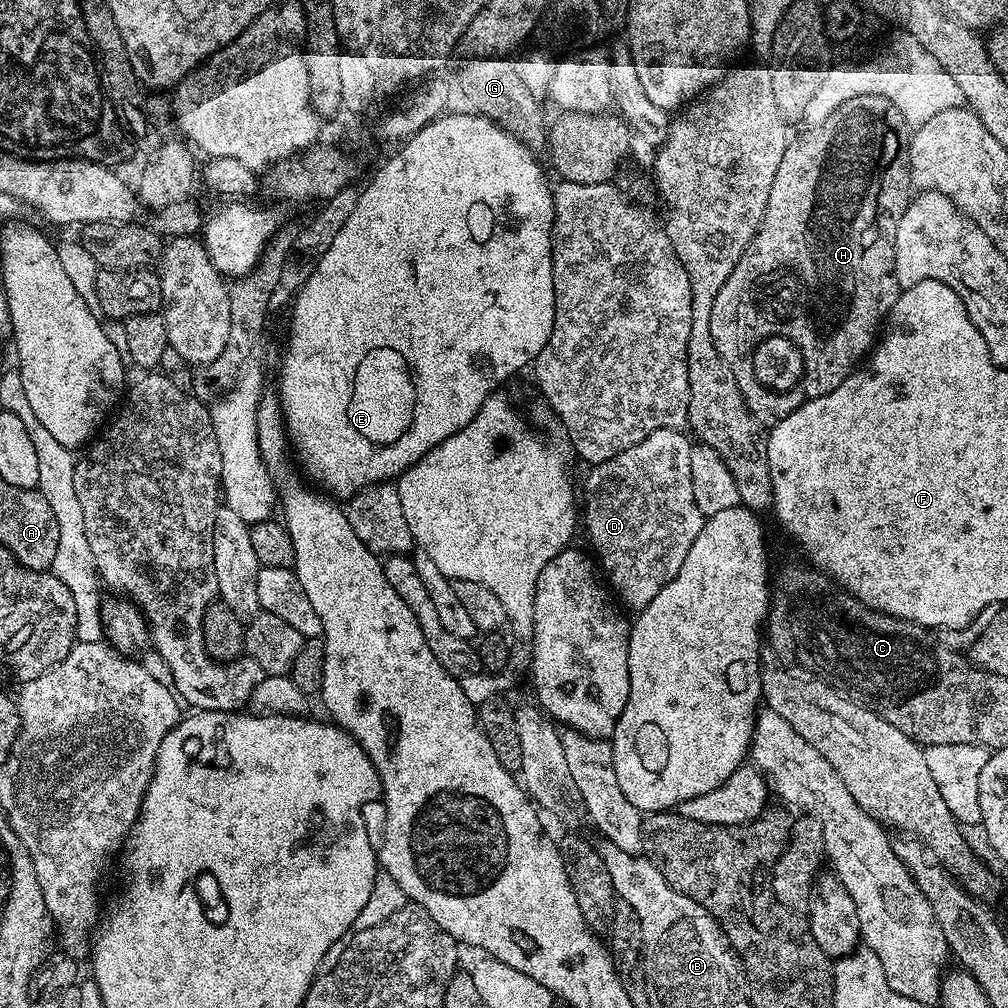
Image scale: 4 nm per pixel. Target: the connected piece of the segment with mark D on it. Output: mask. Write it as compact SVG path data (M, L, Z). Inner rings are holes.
M663 428L662 430L654 430L654 434L650 434L646 438L642 438L642 442L638 442L634 446L630 446L630 450L622 450L622 454L618 454L617 456L615 456L614 458L610 458L606 462L602 462L601 464L589 467L587 469L588 477L586 477L584 480L584 504L582 500L582 528L583 531L584 528L586 531L588 531L588 540L590 543L592 543L593 548L591 548L591 551L594 553L594 556L594 551L596 551L597 557L595 556L595 559L598 561L598 564L598 559L600 559L600 564L602 567L604 567L605 574L608 575L609 581L607 580L607 583L610 585L610 588L610 583L612 583L613 589L611 588L611 591L614 593L614 596L614 591L616 591L617 597L615 596L615 599L619 601L621 605L623 605L622 603L624 603L625 606L628 607L630 611L632 611L632 614L639 614L639 612L641 612L643 608L645 608L646 606L650 606L650 602L654 602L655 596L657 596L658 593L661 592L662 586L666 586L667 584L669 584L669 582L672 581L673 578L678 574L678 570L682 570L682 562L686 562L686 554L688 551L690 551L690 546L694 546L694 538L698 538L698 530L702 530L702 526L704 525L704 521L706 519L705 516L703 516L703 514L701 514L701 512L698 510L698 506L694 502L694 482L690 478L690 454L692 453L694 444L693 441L689 439L687 435L685 435L686 437L684 437L684 434L685 433L683 431L677 430L675 428Z

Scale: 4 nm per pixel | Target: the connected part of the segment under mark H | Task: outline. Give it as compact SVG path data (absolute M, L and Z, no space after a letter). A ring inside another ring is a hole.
M862 94L844 102L838 110L830 114L826 122L809 124L804 130L797 140L796 137L789 139L786 154L782 154L782 162L778 165L778 174L774 174L774 182L770 186L770 202L766 202L766 214L760 228L754 234L750 246L746 246L742 258L738 258L738 266L730 270L730 278L726 278L722 290L718 290L718 298L714 298L714 310L710 310L710 335L714 337L714 346L718 346L718 354L722 354L726 366L734 370L734 378L738 382L744 405L761 426L782 422L786 414L794 414L794 410L798 410L798 406L806 401L822 394L830 394L830 390L838 390L845 378L851 376L861 361L869 355L882 325L887 321L888 314L902 291L894 274L894 238L898 234L898 222L902 222L902 214L906 214L912 200L910 198L914 195L908 153L910 129L903 120L902 112L888 98ZM768 332L784 332L784 336L792 336L792 340L796 340L800 348L804 348L804 360L808 360L808 380L804 380L804 384L800 384L800 388L796 388L792 396L768 396L767 383L752 377L754 366L750 366L748 352L752 352L752 344L760 342L760 336L768 336Z

